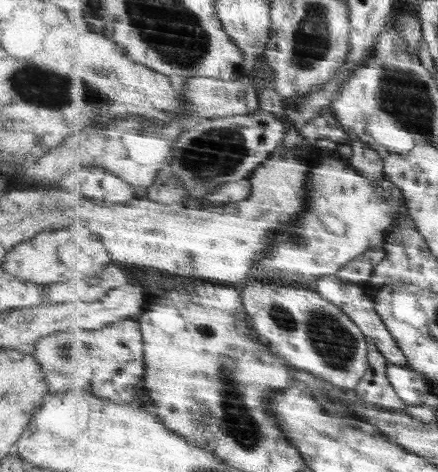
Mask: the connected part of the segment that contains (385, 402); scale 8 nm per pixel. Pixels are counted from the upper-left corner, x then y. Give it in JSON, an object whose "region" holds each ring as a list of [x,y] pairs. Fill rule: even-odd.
{"region":[[[369,339],[372,344],[369,349],[370,369],[362,380],[362,388],[358,388],[358,396],[365,402],[395,412],[405,412],[408,404],[400,397],[389,378],[390,359],[385,357],[377,347],[374,339]]]}

